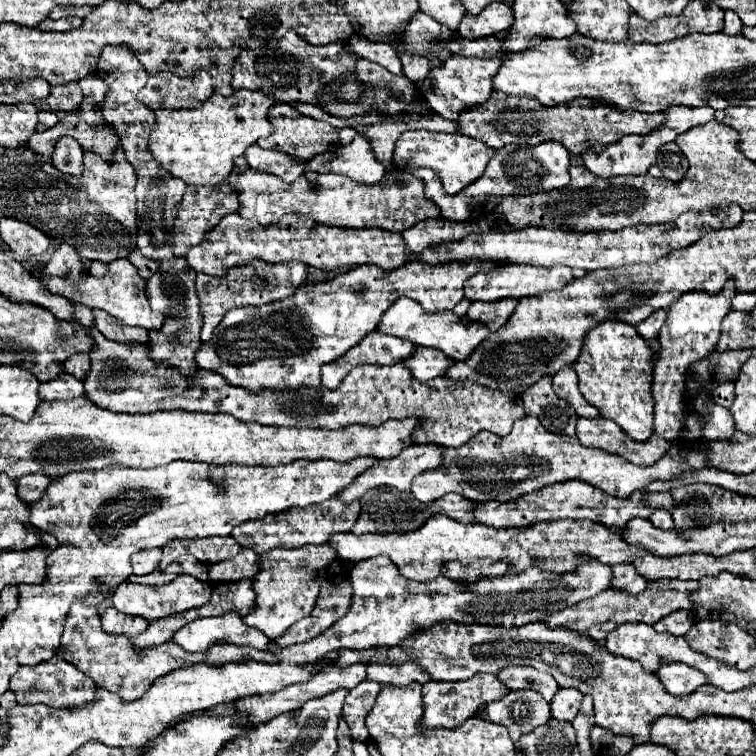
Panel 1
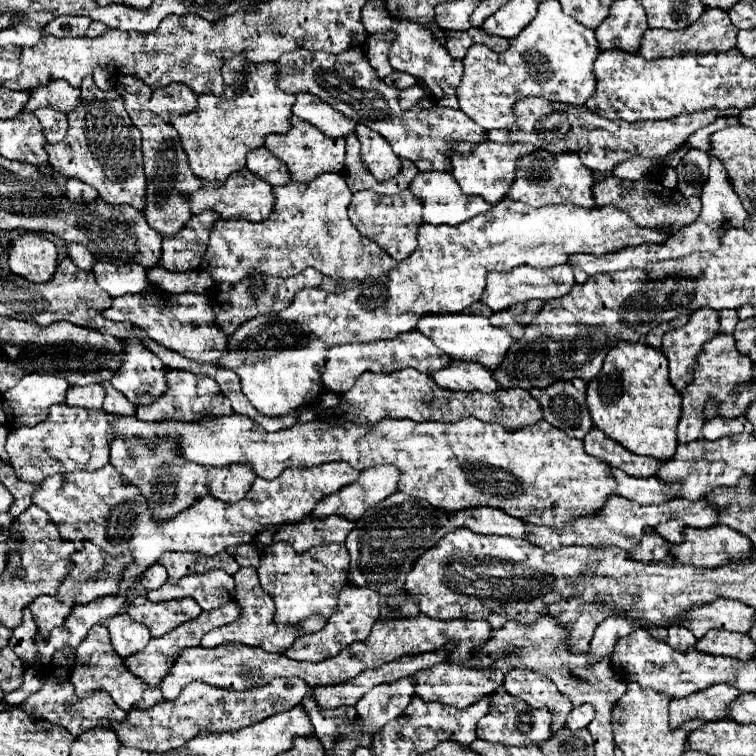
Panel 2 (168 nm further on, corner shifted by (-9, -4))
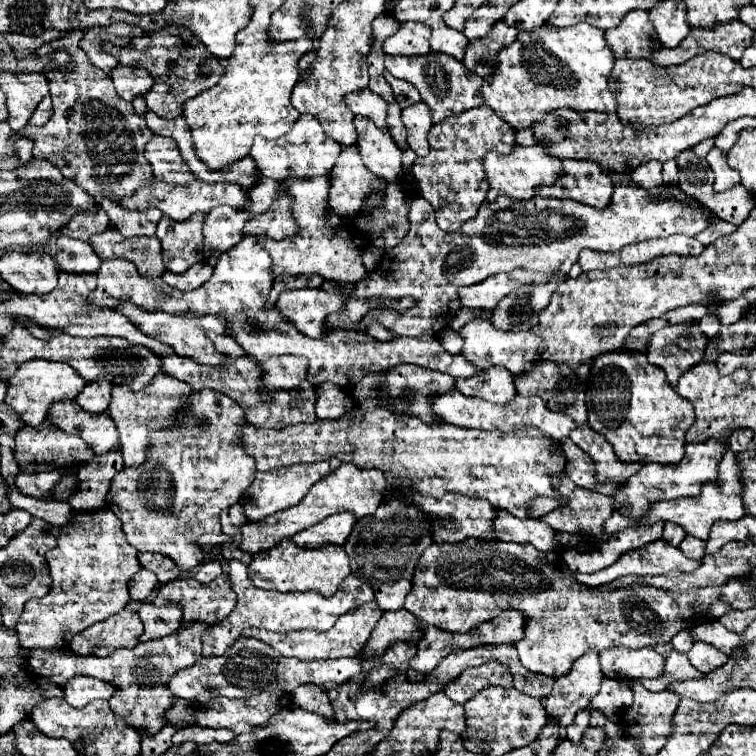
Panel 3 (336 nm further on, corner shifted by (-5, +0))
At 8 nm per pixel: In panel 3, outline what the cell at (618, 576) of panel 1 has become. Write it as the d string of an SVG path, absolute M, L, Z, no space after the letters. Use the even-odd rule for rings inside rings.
M587 652L573 664L573 672L555 680L551 694L543 700L549 720L559 724L559 738L565 738L565 728L573 722L577 712L587 710L591 698L599 692L603 672L599 666L599 654Z

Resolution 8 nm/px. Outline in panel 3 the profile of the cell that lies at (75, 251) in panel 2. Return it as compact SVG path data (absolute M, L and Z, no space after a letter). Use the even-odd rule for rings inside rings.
M69 236L57 238L55 262L59 272L71 274L97 274L101 264L101 260L89 244L81 244L81 240L73 240Z

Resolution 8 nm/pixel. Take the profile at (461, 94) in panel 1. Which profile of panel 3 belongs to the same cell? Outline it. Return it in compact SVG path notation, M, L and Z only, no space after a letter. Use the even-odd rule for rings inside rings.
M545 24L533 32L521 32L521 38L497 56L497 68L489 78L485 78L485 88L481 88L481 92L485 96L485 106L493 108L507 124L517 130L543 122L549 112L555 112L559 108L609 114L617 110L617 100L607 88L613 64L615 56L605 42L605 30L589 24L577 24L573 28L553 28Z

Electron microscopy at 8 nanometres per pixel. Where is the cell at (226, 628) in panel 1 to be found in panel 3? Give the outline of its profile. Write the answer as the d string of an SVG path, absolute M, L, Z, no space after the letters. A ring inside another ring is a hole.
M229 560L227 564L227 574L233 582L233 592L237 592L237 606L233 612L221 622L205 630L203 634L203 656L221 656L225 650L241 636L245 628L265 628L273 632L289 632L289 630L329 630L337 622L339 616L345 612L357 610L367 602L375 600L373 588L369 588L367 582L357 578L355 574L349 574L343 580L343 586L333 594L333 596L323 596L317 590L309 592L269 592L269 590L259 590L249 584L247 576L247 566L239 560Z

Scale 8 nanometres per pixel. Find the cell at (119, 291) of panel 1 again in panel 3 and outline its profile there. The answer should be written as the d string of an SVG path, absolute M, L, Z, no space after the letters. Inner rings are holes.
M125 304L121 312L147 336L171 346L177 356L195 360L207 366L227 366L227 358L245 356L245 350L231 338L225 336L225 322L221 316L201 316L201 320L189 320L189 316L169 316L167 312L141 312L131 304Z

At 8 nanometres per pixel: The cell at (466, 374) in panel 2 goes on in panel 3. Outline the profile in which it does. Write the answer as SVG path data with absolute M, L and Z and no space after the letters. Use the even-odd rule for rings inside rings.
M501 366L481 370L477 376L467 380L457 380L457 390L465 396L483 398L493 404L507 404L515 398L513 374L505 372Z

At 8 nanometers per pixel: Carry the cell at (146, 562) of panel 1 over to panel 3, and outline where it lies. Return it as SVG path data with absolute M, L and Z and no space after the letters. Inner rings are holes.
M141 568L131 580L129 580L129 596L135 602L147 602L151 598L151 594L155 592L159 580L153 572Z

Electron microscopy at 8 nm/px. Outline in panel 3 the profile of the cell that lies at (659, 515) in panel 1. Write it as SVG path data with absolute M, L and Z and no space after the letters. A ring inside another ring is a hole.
M665 524L665 530L663 530L663 540L669 542L671 546L679 546L681 540L685 538L685 530L677 524Z

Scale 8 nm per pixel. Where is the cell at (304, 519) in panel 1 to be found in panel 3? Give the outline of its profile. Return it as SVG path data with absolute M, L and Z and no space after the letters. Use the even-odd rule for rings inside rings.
M339 512L303 532L297 532L293 536L293 542L299 546L305 546L305 548L321 548L327 544L343 546L351 534L355 522L357 522L357 518L353 512Z

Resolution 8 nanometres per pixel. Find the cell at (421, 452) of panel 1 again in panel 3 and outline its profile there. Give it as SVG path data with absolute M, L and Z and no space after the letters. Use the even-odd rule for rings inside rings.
M341 464L337 468L337 472L333 472L331 476L325 476L323 480L319 480L307 494L305 500L301 500L301 504L281 510L277 514L271 514L263 520L249 520L241 526L241 534L243 534L243 542L239 544L239 548L247 554L257 554L257 552L265 552L269 548L273 548L275 544L279 544L283 538L291 538L293 534L325 520L331 514L337 512L353 512L357 518L363 516L373 516L377 506L383 500L385 494L385 486L387 480L381 472L377 470L361 470L355 464Z

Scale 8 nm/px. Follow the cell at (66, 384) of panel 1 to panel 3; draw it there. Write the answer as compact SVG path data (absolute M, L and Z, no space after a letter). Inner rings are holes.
M109 380L91 382L81 390L81 396L77 396L77 404L81 404L89 412L103 414L107 412L109 402L111 402L111 388L113 384Z

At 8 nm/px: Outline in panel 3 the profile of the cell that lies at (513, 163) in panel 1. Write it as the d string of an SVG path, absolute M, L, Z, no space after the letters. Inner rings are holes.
M563 160L565 176L557 180L549 188L541 188L537 196L553 196L553 198L569 198L593 208L605 208L611 204L613 182L611 178L589 160Z

